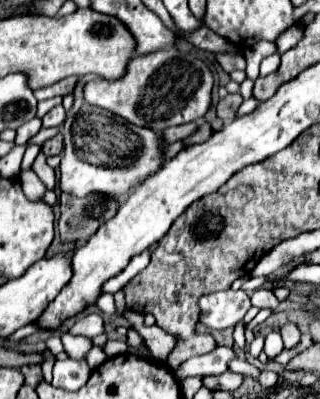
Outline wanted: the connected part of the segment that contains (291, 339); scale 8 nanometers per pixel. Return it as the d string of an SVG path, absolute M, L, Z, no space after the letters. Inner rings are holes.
M286 323L282 328L280 328L279 333L284 342L284 348L294 348L299 342L299 329L292 323Z

